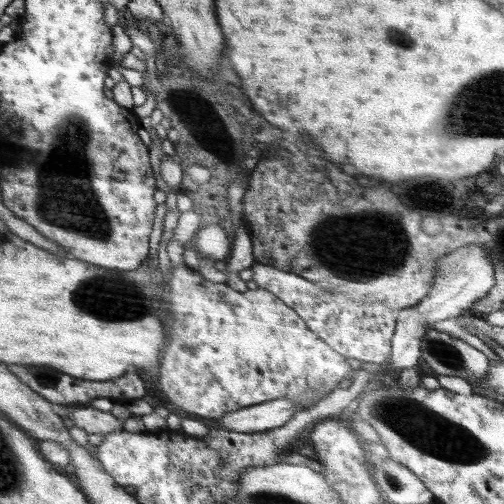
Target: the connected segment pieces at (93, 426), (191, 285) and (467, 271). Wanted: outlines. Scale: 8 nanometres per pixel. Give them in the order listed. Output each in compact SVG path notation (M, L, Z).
M84 406L84 408L60 408L60 418L69 421L71 426L81 428L88 435L99 434L108 435L114 432L122 432L123 426L115 418L111 412L101 412L92 406Z
M184 265L173 266L171 274L165 280L168 292L168 300L172 304L172 324L167 324L168 335L166 336L165 348L162 352L161 366L158 368L159 372L159 388L164 392L168 399L178 407L178 409L191 413L197 417L206 419L218 419L222 416L229 415L230 412L236 412L246 407L253 407L261 402L268 402L277 399L287 399L297 405L300 409L312 407L318 401L325 399L330 395L338 384L350 376L352 367L348 363L345 356L337 350L332 349L326 341L317 335L309 328L309 325L302 320L299 313L290 308L281 298L275 293L270 292L269 289L258 287L256 290L246 289L244 292L238 292L231 285L226 283L215 283L209 278L202 275L196 269L192 269Z
M468 244L468 246L462 246L442 256L437 261L437 276L434 279L432 290L429 291L429 296L413 307L396 312L397 322L391 338L390 362L387 363L388 368L382 375L391 370L402 372L402 369L416 365L420 360L420 344L429 330L428 326L438 320L455 318L470 311L474 301L484 299L494 283L494 268L482 246Z

